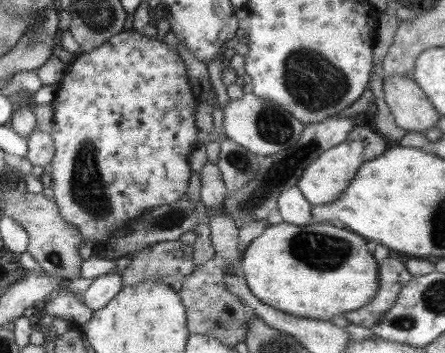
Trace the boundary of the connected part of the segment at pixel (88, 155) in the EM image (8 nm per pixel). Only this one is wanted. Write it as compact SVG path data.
M122 30L121 33L109 37L105 43L92 49L90 52L82 52L76 56L76 60L68 64L63 79L58 83L55 99L50 103L54 112L53 131L51 138L54 142L55 154L51 160L51 179L53 180L53 201L58 205L61 217L81 232L82 239L94 241L96 250L112 239L116 229L128 223L130 219L137 219L142 213L159 207L160 205L173 205L183 198L189 186L192 167L189 166L189 155L196 149L197 132L195 127L195 113L199 101L193 93L189 83L188 69L182 57L169 48L165 40L156 36L145 36L134 30Z

